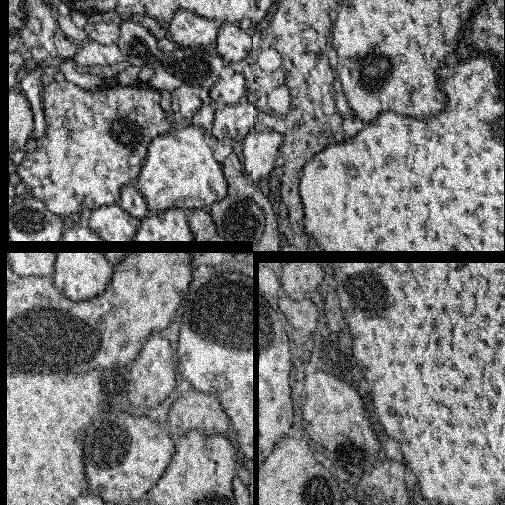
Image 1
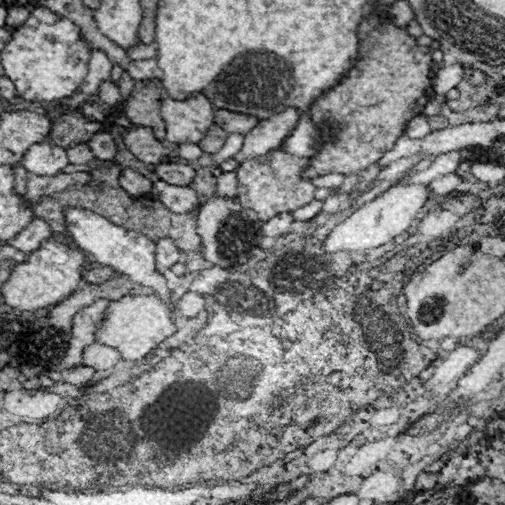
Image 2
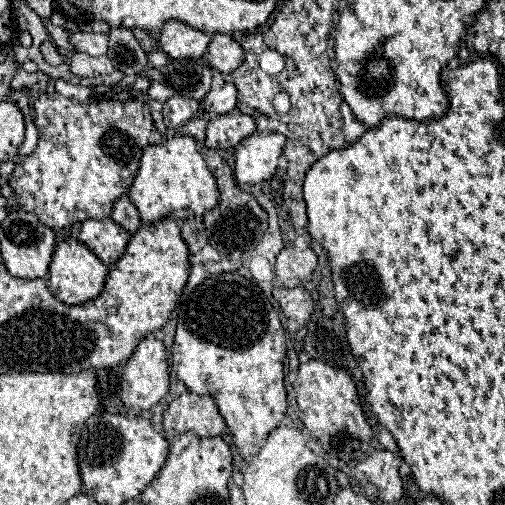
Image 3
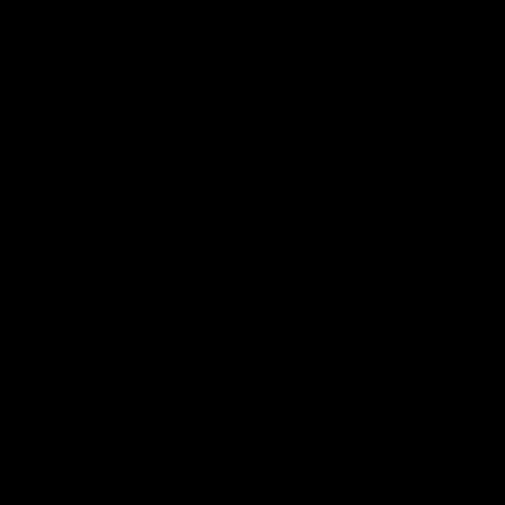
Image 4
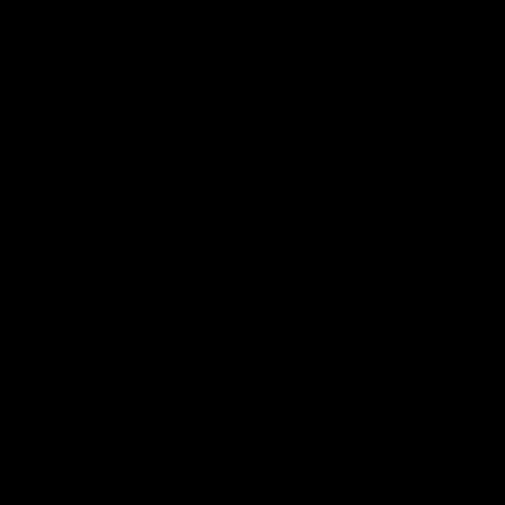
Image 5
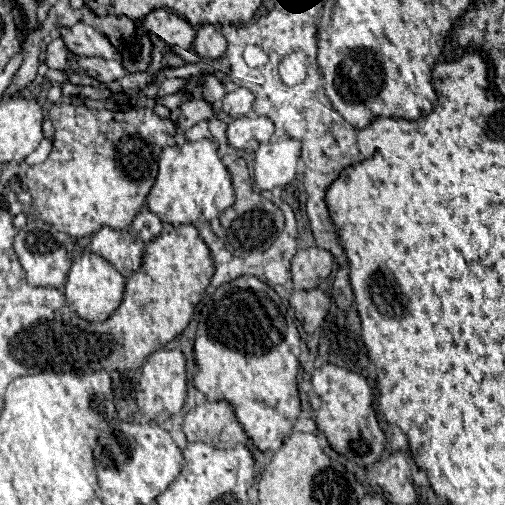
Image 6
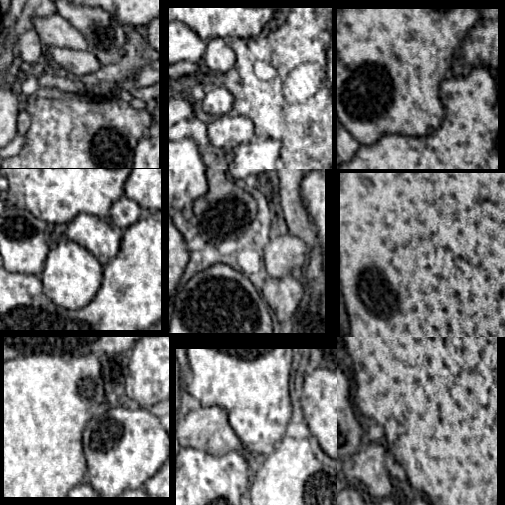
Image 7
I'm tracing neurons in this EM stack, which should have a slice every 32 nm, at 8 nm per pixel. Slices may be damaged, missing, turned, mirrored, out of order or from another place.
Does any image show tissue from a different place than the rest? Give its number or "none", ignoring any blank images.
2

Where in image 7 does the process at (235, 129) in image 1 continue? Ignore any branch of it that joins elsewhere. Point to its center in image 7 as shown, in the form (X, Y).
(232, 131)

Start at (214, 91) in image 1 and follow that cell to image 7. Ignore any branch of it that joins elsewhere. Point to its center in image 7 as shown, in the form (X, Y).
(220, 101)

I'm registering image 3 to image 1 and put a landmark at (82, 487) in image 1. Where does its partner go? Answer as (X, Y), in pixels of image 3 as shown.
(76, 488)

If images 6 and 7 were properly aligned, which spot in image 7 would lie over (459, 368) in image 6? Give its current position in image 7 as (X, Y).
(436, 360)

